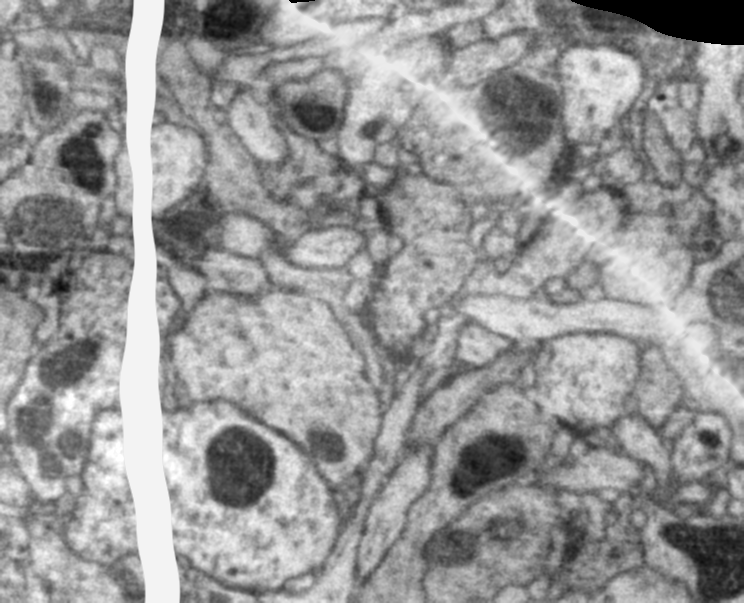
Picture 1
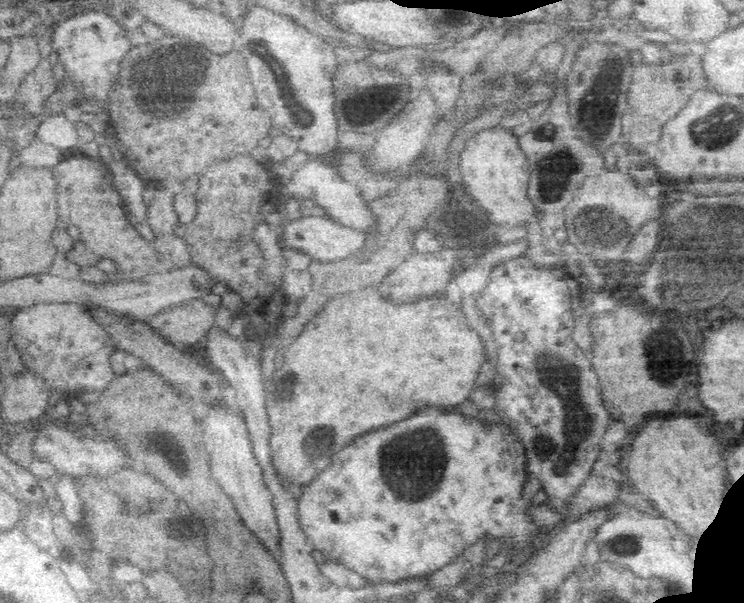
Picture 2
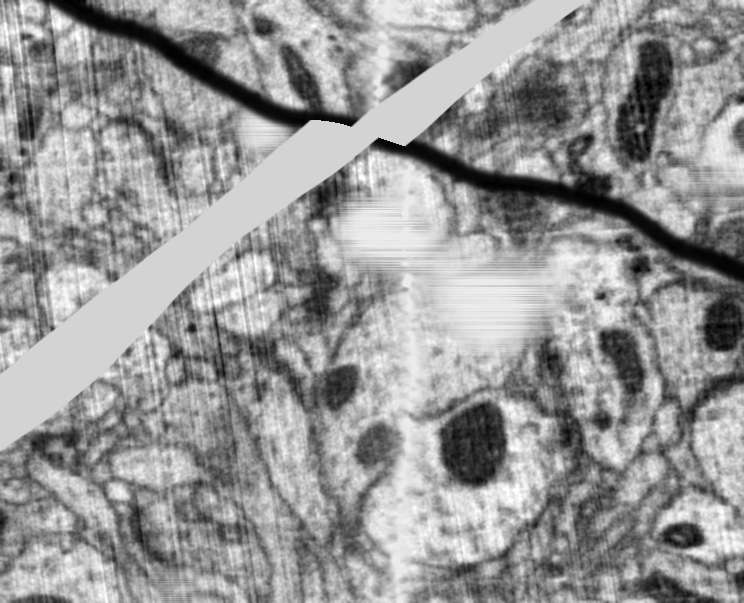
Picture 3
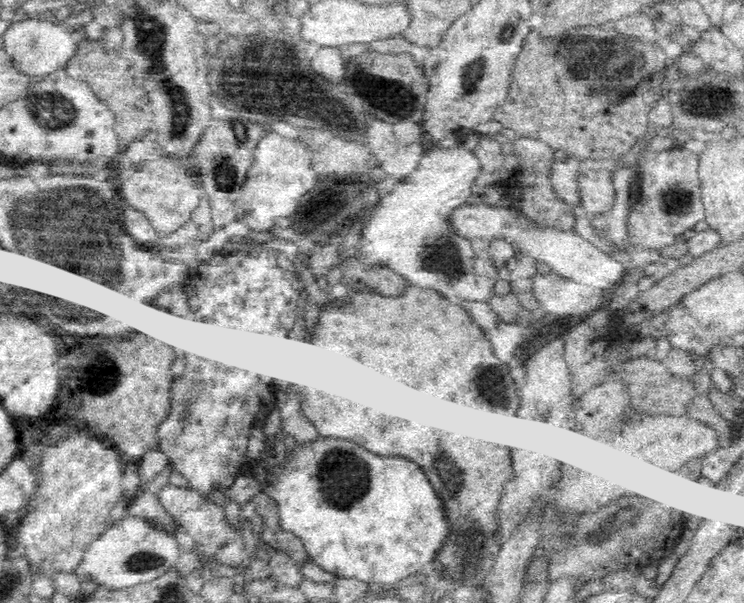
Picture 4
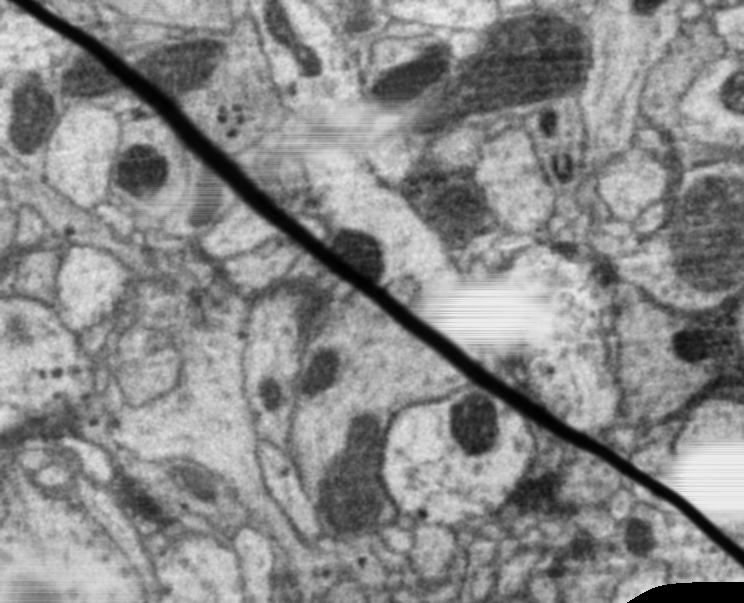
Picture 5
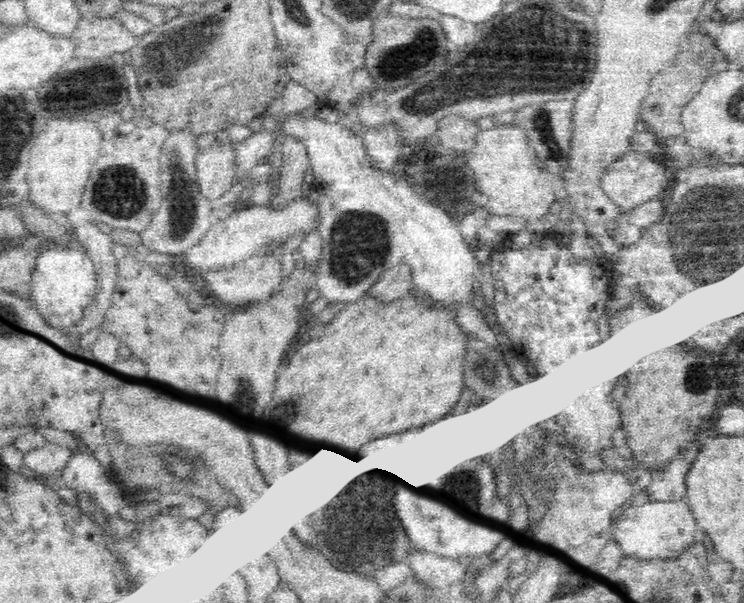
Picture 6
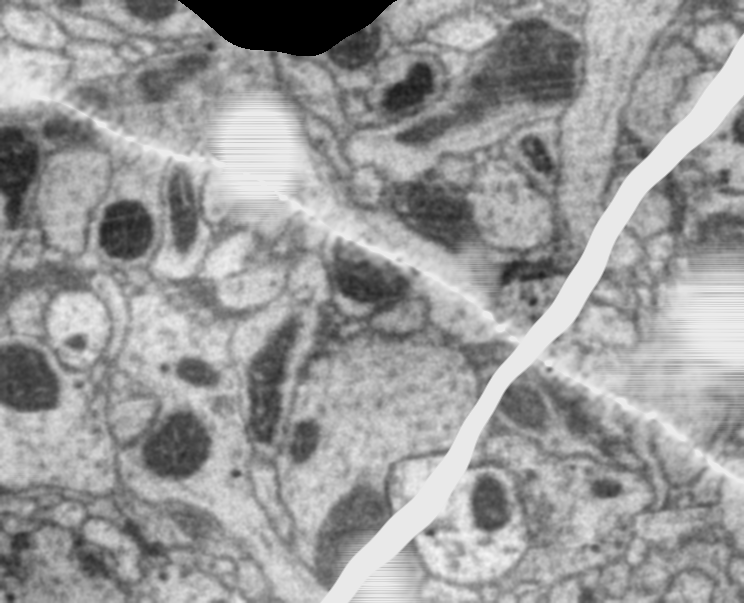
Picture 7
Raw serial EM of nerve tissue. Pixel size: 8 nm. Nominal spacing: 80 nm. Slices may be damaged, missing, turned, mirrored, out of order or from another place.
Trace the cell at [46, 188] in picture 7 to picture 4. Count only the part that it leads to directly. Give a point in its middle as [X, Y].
[736, 192]

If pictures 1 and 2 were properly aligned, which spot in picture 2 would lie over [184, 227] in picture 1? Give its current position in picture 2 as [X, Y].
[479, 228]

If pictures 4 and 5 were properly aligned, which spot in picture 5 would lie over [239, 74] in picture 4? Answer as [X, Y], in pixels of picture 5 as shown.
[555, 59]

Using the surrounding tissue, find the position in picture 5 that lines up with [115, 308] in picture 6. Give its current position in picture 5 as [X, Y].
[137, 299]

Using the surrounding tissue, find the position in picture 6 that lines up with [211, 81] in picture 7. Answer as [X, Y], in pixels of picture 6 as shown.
[217, 44]

